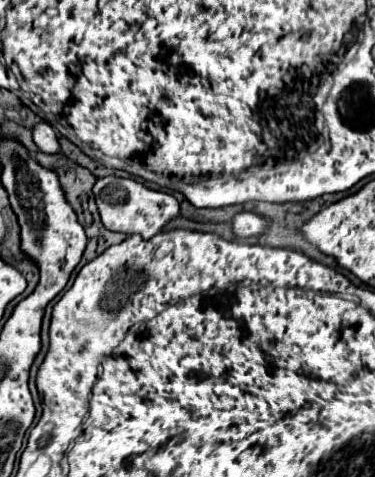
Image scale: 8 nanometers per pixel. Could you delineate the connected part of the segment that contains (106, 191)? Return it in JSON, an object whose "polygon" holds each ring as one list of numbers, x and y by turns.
{"polygon":[[115,175,97,179,93,185,93,195,97,199,103,225,109,231,119,231,125,235,139,233,143,239,151,239,161,231,165,223,169,223,175,215,179,215,179,205,173,195,163,191,153,191,135,179,123,179]]}

